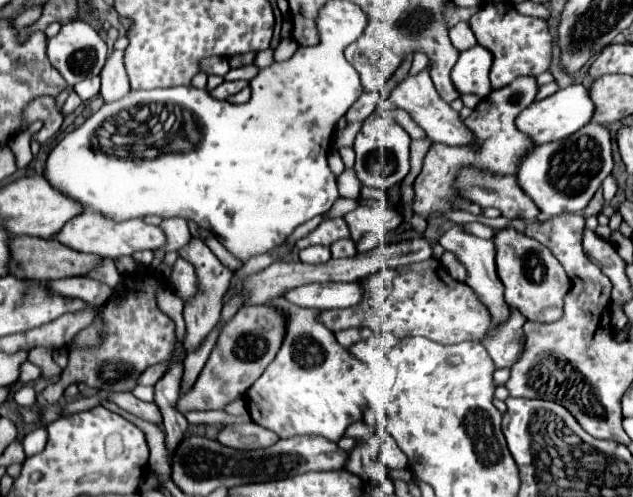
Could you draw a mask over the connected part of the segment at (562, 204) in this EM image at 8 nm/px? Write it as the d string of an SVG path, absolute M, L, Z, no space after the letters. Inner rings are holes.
M587 124L575 136L549 144L539 144L531 150L531 156L523 160L517 172L517 182L533 198L537 208L547 216L559 216L563 212L581 212L601 182L611 174L611 136L605 126Z

